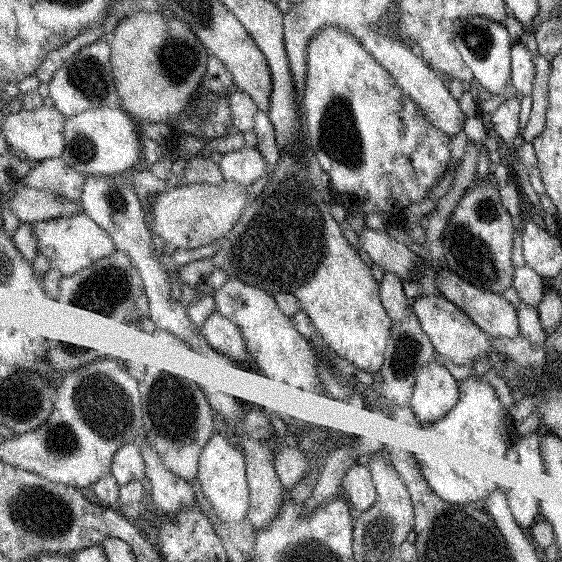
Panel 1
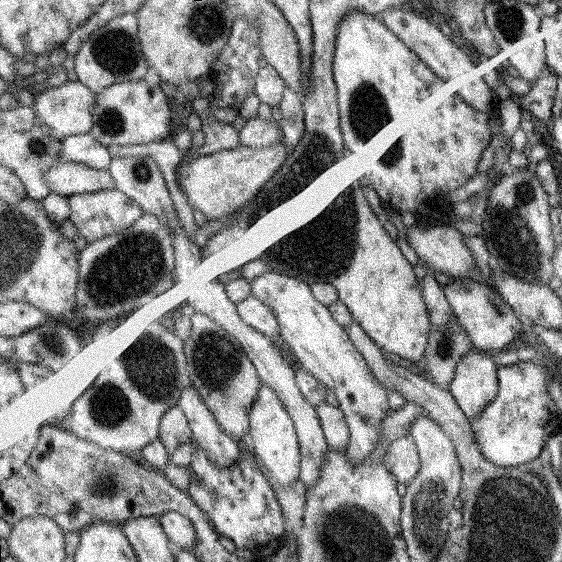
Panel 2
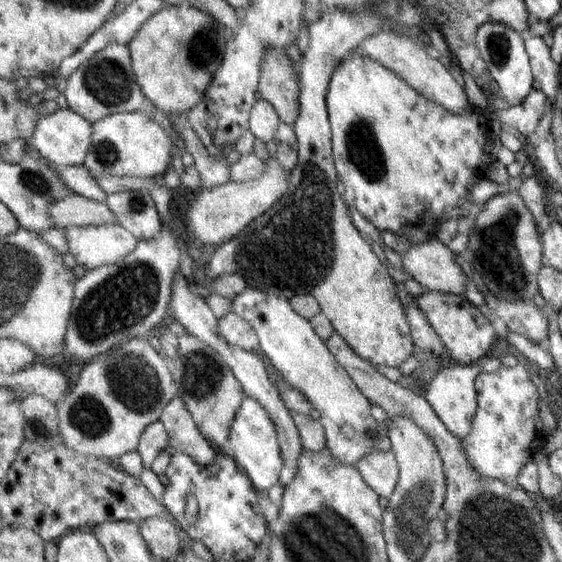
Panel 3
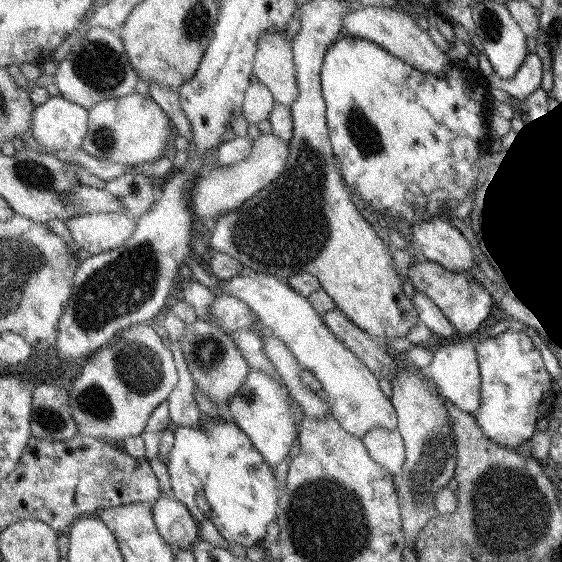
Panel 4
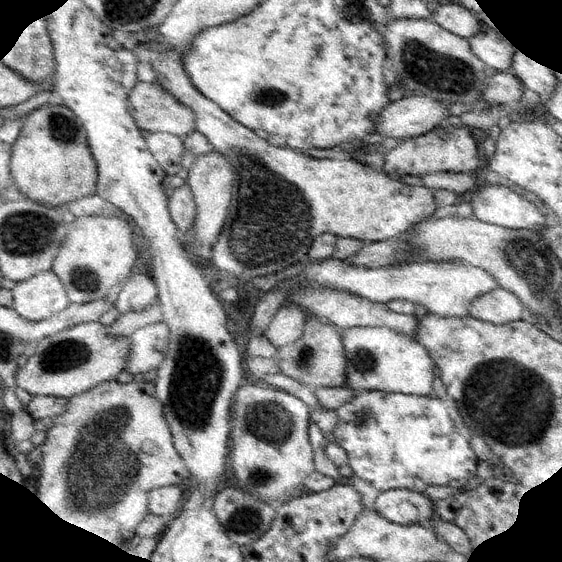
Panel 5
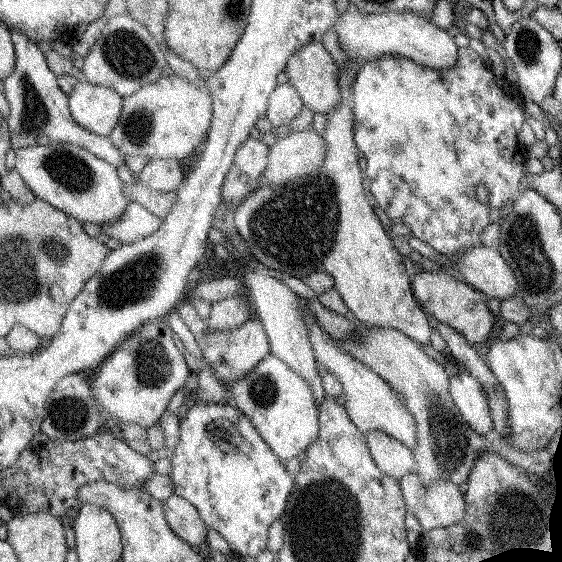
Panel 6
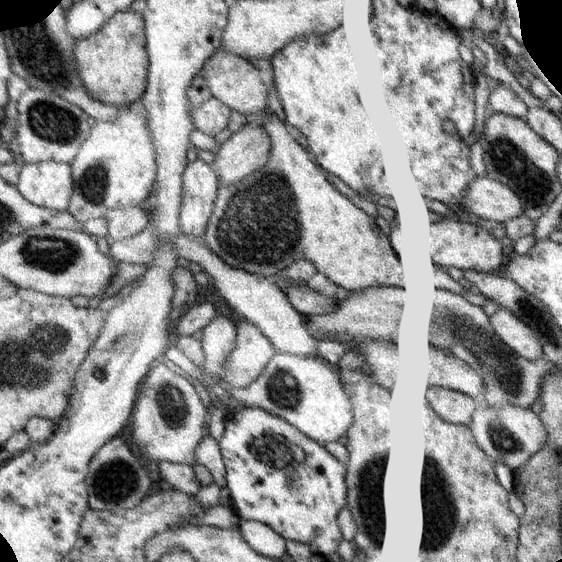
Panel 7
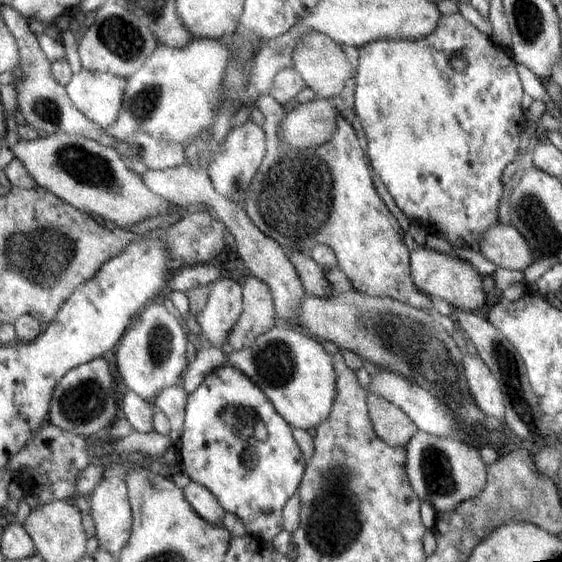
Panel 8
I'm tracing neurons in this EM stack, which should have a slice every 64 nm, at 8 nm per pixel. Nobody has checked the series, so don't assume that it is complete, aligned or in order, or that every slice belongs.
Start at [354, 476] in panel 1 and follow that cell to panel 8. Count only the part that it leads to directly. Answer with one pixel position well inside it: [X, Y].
[390, 424]

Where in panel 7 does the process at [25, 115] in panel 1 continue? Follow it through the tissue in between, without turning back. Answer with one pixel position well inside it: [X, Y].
[48, 184]

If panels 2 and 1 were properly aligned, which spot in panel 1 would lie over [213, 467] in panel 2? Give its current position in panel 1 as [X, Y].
[161, 501]

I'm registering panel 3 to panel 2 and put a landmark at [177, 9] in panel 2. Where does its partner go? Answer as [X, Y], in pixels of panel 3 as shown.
[167, 41]

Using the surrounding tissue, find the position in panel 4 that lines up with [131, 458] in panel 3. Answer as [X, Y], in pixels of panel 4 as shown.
[137, 444]

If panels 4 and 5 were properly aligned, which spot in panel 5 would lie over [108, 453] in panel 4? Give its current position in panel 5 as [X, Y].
[305, 505]

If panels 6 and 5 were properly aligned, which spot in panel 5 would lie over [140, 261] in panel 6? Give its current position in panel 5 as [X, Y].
[185, 362]

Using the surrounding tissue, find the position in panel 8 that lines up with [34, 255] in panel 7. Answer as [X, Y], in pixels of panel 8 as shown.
[59, 157]

